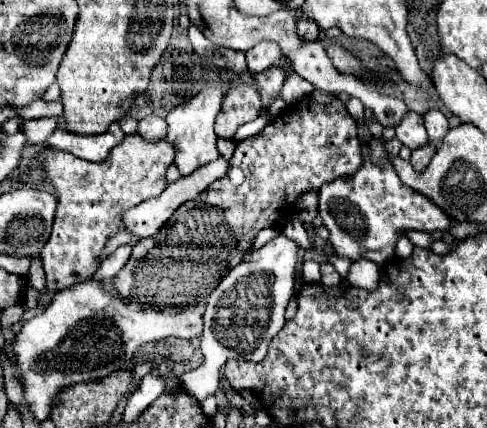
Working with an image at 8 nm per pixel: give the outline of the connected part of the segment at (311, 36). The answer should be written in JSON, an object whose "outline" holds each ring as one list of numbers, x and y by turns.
{"outline":[[304,19,298,21,298,35,304,41,316,41,318,39,318,27,316,23,304,23]]}

